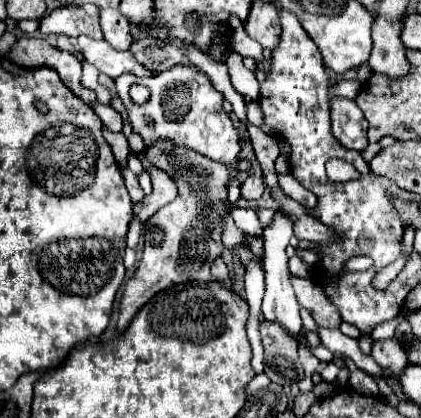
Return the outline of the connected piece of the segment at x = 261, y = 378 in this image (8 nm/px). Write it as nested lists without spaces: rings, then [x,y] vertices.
[[[261,373],[261,375],[255,375],[253,377],[253,381],[245,387],[245,393],[247,393],[247,397],[251,397],[255,391],[259,391],[259,389],[263,389],[263,387],[267,387],[271,381],[267,379],[267,375],[265,373]]]

